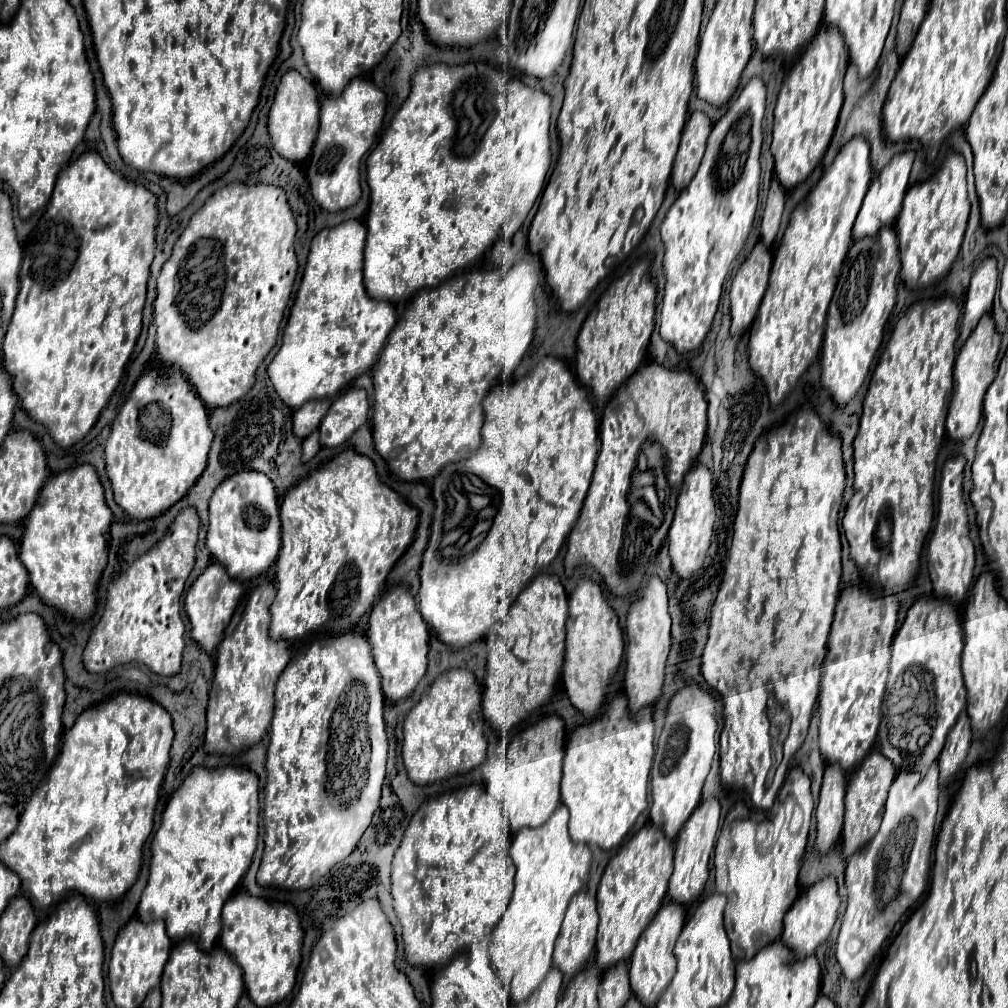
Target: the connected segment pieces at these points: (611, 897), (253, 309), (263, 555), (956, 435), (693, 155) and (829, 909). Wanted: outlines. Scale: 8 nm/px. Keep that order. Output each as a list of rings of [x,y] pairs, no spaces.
[[[644,825],[620,851],[610,859],[596,893],[598,901],[598,937],[596,937],[596,967],[600,971],[630,959],[634,945],[646,925],[662,905],[672,875],[674,845],[656,825]]]
[[[234,181],[234,183],[228,183],[226,187],[214,191],[208,197],[208,201],[192,215],[188,227],[184,229],[184,233],[176,241],[170,259],[164,263],[160,277],[158,277],[158,295],[156,295],[156,301],[154,301],[156,351],[158,351],[162,361],[178,365],[186,373],[186,379],[190,381],[190,385],[196,389],[196,393],[202,397],[202,401],[208,407],[226,407],[226,405],[238,401],[244,393],[248,393],[250,387],[254,385],[254,375],[256,375],[258,365],[264,361],[268,351],[276,345],[278,329],[280,329],[284,309],[286,309],[290,293],[292,293],[296,267],[298,267],[296,253],[294,253],[294,235],[296,235],[296,221],[294,221],[294,215],[292,215],[288,203],[286,203],[286,195],[280,187],[268,185],[268,183],[248,185],[248,183],[242,183],[242,181]]]
[[[240,471],[224,479],[210,497],[210,525],[206,545],[212,557],[226,567],[236,581],[260,577],[278,557],[282,525],[276,487],[260,471]]]
[[[986,313],[982,321],[978,321],[974,333],[966,339],[962,345],[956,363],[954,363],[954,393],[948,405],[948,417],[946,417],[946,433],[950,439],[966,439],[970,437],[982,417],[982,399],[986,389],[996,377],[996,357],[1000,349],[1000,333],[996,331],[992,315]]]
[[[694,111],[682,131],[682,141],[680,149],[674,159],[674,169],[672,169],[672,185],[674,189],[684,189],[694,173],[698,171],[698,165],[704,157],[706,151],[706,139],[710,135],[712,123],[702,111]]]
[[[824,877],[818,883],[814,883],[804,895],[798,897],[798,901],[790,907],[790,911],[784,917],[784,931],[782,931],[782,943],[792,949],[798,957],[808,957],[816,951],[818,945],[822,945],[836,919],[838,919],[838,907],[840,907],[840,897],[836,889],[834,877]]]

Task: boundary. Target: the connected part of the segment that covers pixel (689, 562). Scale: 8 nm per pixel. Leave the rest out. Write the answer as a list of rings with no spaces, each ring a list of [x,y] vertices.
[[[694,465],[684,477],[684,483],[676,501],[674,521],[668,531],[672,569],[680,577],[690,577],[694,571],[702,567],[702,561],[706,557],[706,551],[712,539],[714,517],[716,517],[716,509],[714,509],[714,499],[712,499],[712,475],[704,465]]]

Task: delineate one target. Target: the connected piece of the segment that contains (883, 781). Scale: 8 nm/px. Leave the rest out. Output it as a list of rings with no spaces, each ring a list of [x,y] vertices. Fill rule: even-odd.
[[[872,749],[866,757],[866,761],[862,761],[862,767],[858,767],[848,781],[846,787],[846,811],[844,811],[844,829],[842,829],[842,853],[844,857],[850,857],[852,853],[856,853],[860,847],[864,847],[878,831],[880,825],[880,817],[884,811],[884,803],[886,803],[886,795],[888,789],[892,785],[896,777],[896,769],[892,765],[890,759],[886,759],[878,749]]]

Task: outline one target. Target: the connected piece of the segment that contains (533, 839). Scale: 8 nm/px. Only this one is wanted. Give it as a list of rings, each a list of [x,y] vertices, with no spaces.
[[[560,805],[544,825],[520,829],[514,835],[510,857],[516,865],[516,887],[504,917],[490,935],[488,953],[496,977],[506,977],[504,965],[512,965],[510,999],[520,1003],[540,985],[552,967],[552,949],[560,923],[572,895],[576,895],[588,881],[592,855],[584,843],[570,841],[568,809]]]

